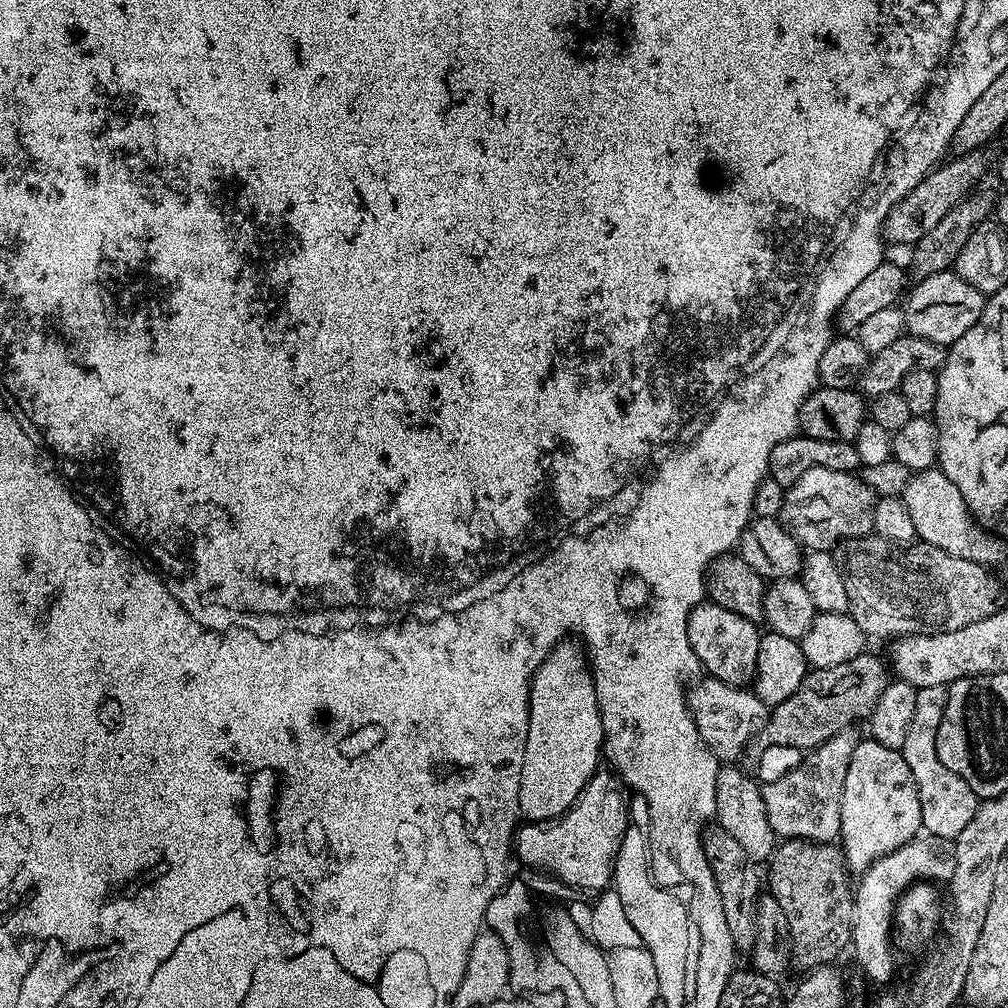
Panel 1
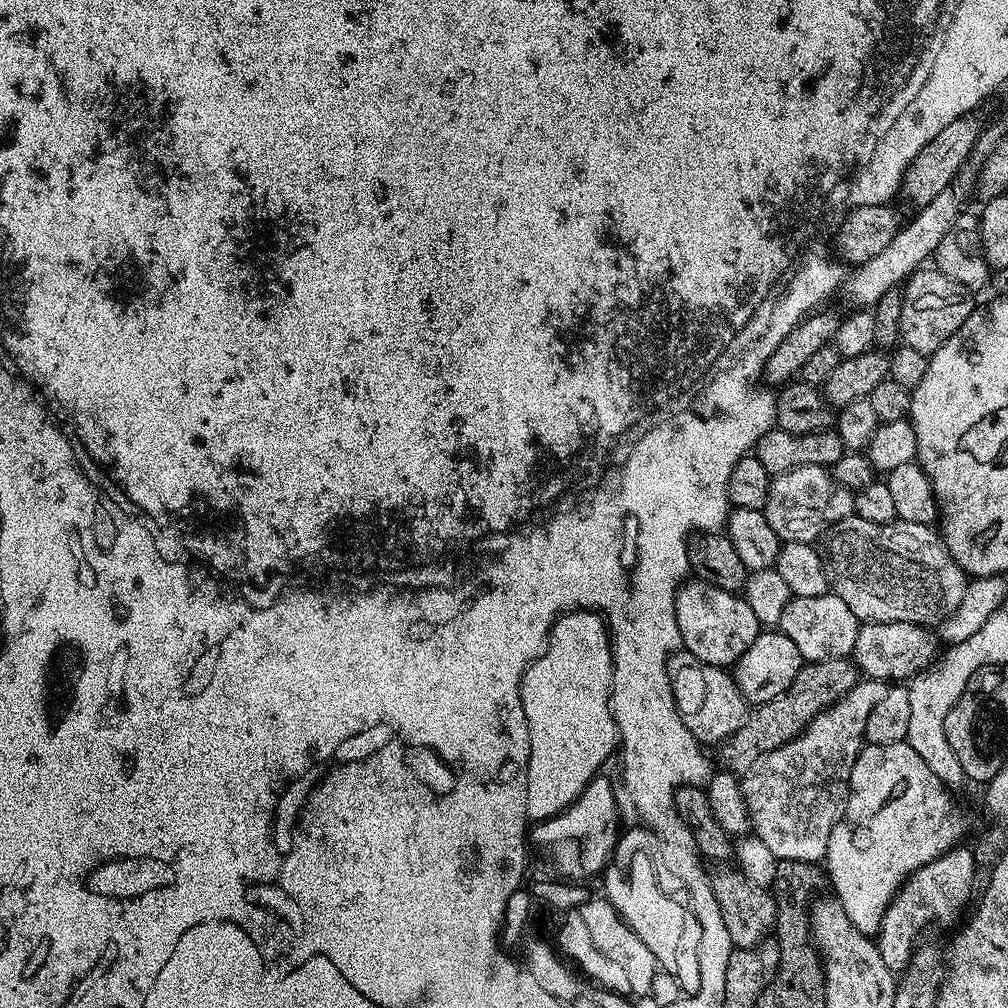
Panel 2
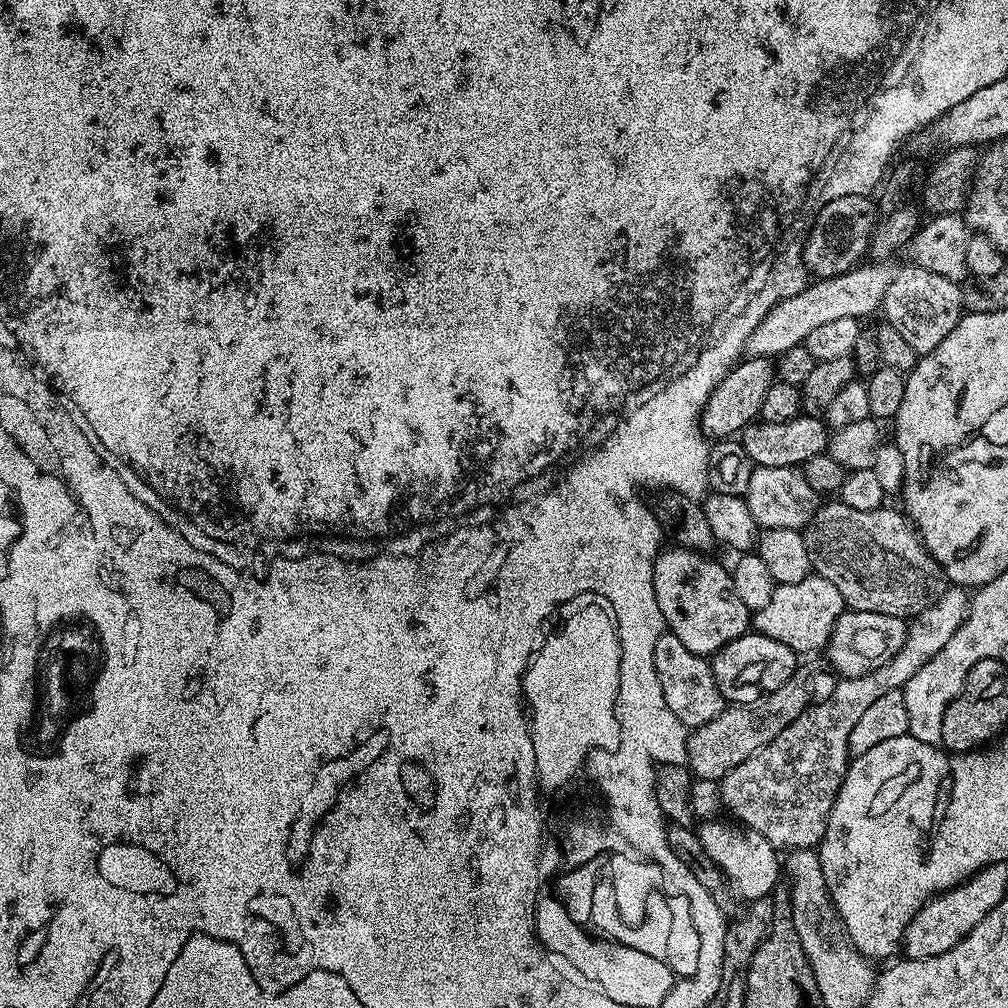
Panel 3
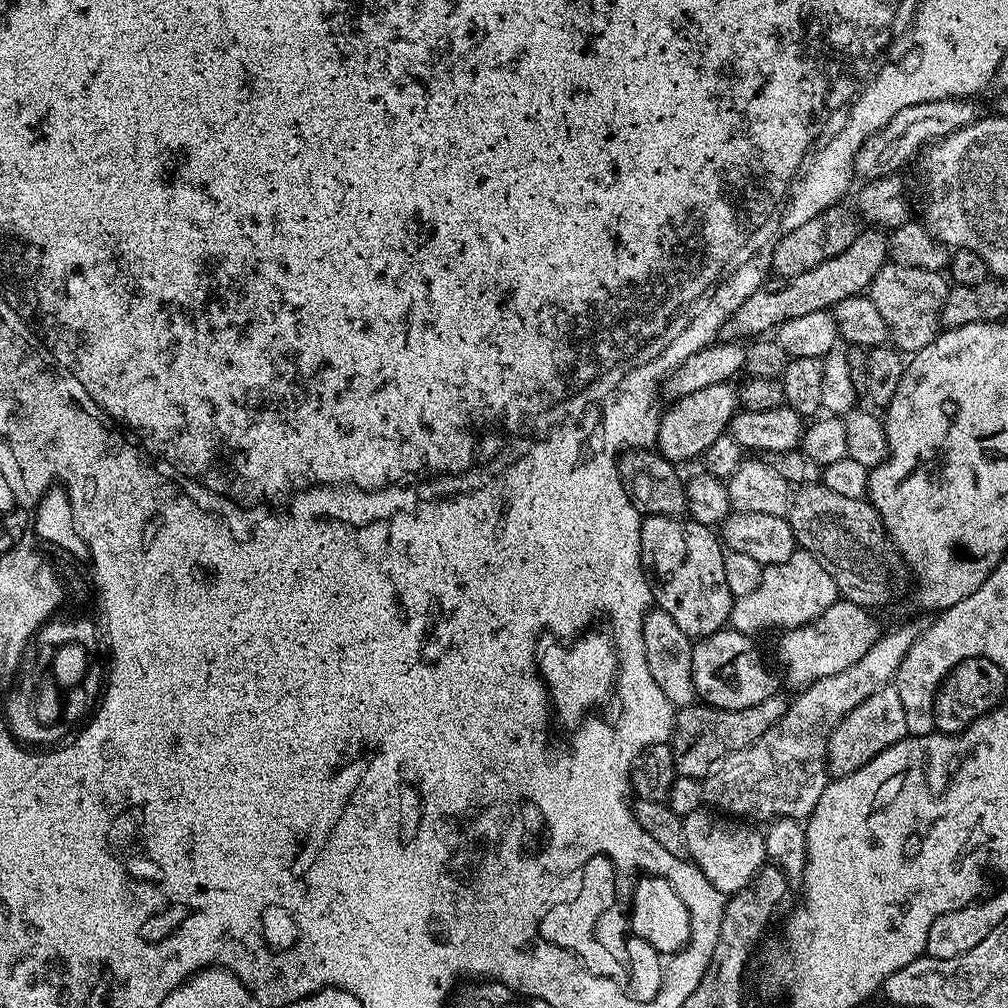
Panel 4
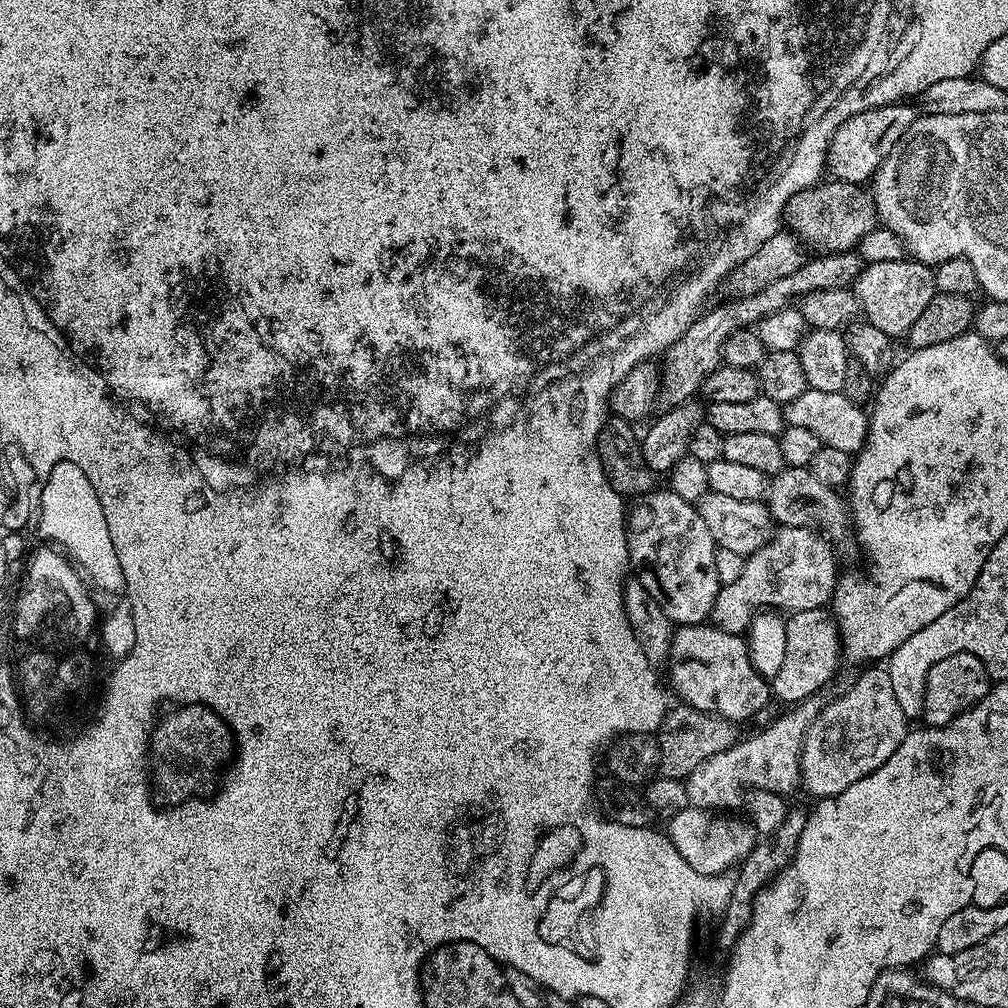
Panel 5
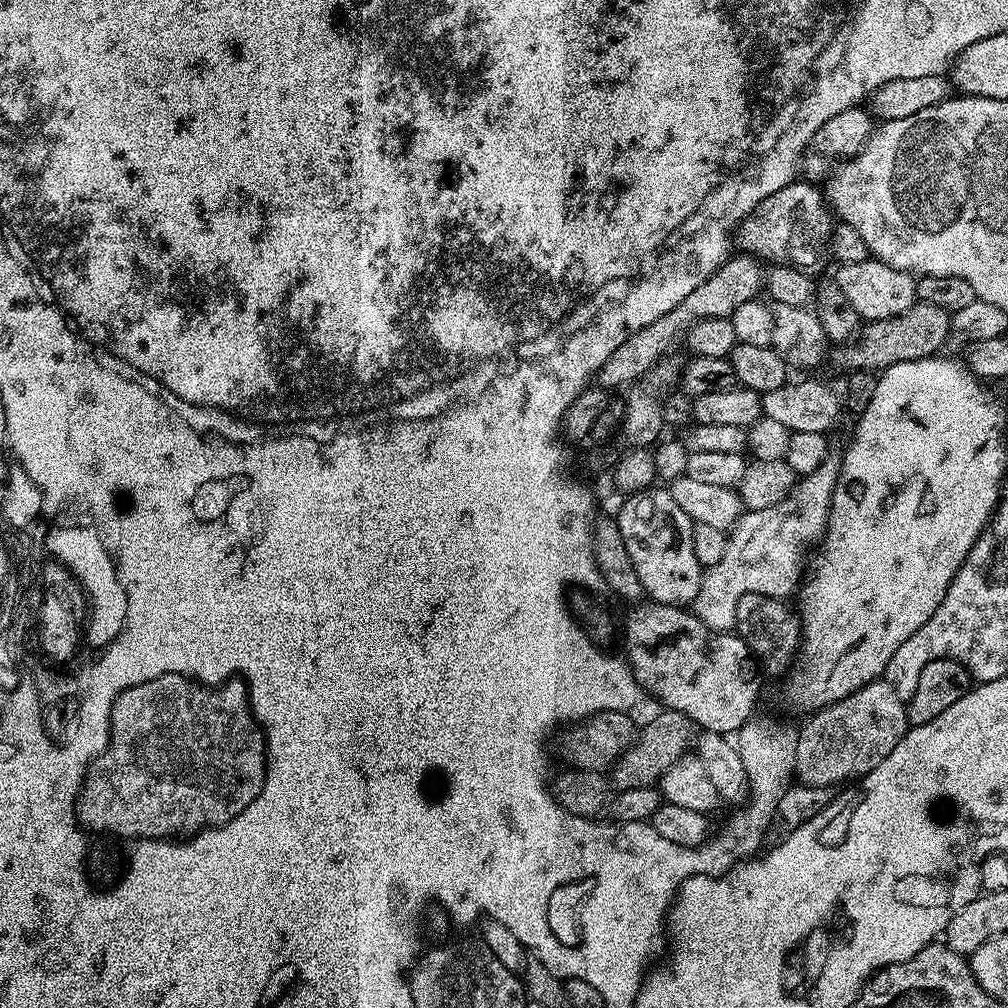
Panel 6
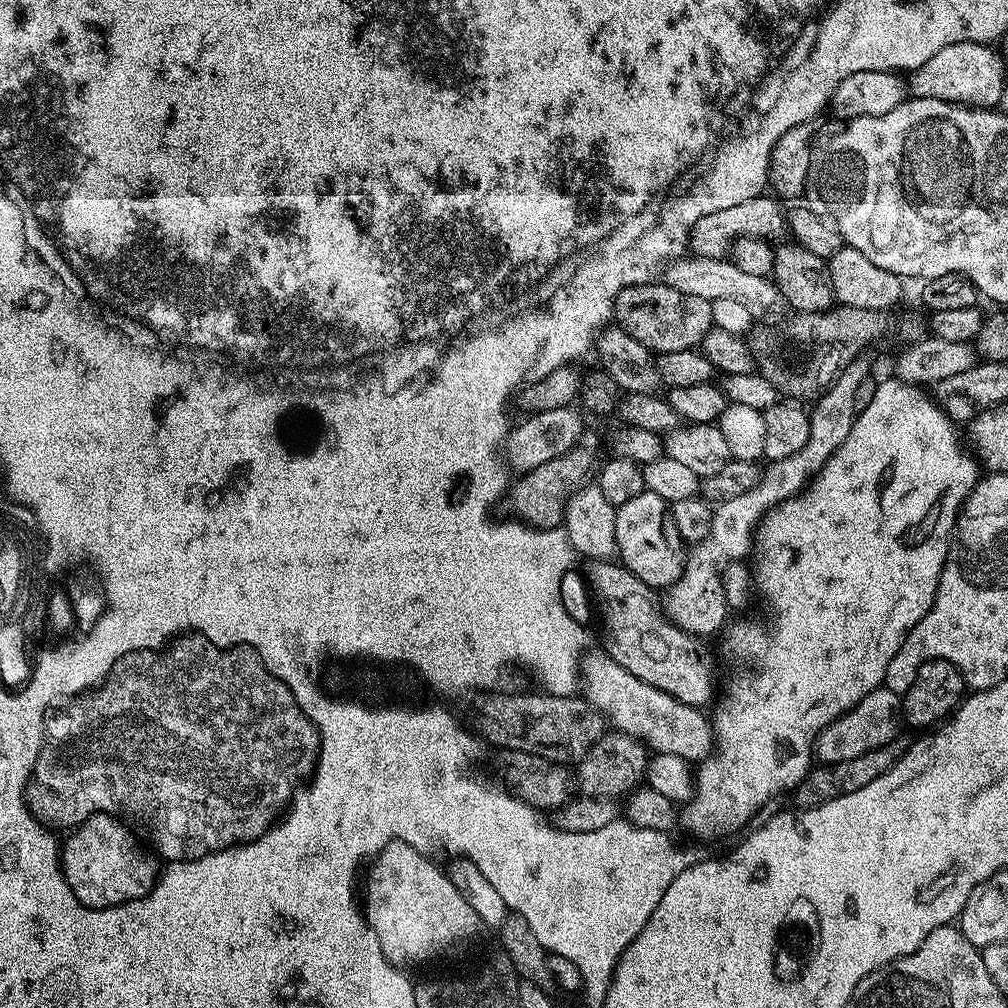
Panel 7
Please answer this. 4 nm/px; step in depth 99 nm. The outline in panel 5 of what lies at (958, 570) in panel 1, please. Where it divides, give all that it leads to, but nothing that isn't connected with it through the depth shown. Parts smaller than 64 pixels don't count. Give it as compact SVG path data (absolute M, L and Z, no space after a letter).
M785 467L766 484L766 503L773 521L785 528L811 528L825 537L849 535L850 509L848 501L837 489L814 478L811 467Z

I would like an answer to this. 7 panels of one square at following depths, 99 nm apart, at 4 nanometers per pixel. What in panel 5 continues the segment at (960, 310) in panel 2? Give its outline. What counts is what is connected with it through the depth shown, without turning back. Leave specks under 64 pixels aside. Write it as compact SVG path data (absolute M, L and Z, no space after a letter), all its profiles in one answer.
M911 258L865 264L850 287L860 304L863 319L878 326L882 334L893 338L907 337L910 326L922 318L922 310L930 306L937 294L933 269L922 261Z

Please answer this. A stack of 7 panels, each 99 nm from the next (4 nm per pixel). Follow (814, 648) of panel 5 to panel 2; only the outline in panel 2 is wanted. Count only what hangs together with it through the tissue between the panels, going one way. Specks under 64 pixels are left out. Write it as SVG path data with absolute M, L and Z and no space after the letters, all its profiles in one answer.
M910 622L861 623L858 638L854 638L851 659L867 679L885 682L908 682L912 677L937 663L938 636L922 624Z

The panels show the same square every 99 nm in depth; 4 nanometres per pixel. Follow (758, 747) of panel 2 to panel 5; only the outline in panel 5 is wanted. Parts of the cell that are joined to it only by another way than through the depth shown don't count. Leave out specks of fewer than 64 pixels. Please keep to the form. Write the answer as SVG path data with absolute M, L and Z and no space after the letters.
M687 706L673 707L664 713L664 723L658 729L660 745L659 775L675 780L684 780L706 758L722 754L738 742L737 725L721 716L712 716L709 712L699 712Z

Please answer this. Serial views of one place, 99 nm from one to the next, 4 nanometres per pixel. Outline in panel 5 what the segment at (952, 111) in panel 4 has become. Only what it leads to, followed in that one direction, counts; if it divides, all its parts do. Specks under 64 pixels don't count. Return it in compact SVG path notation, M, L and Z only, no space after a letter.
M908 102L883 104L862 114L854 114L846 122L842 122L828 147L827 171L832 172L831 175L835 179L851 184L863 185L871 181L886 154L894 150L894 146L903 138L909 126L916 121L917 109L912 109L910 105Z

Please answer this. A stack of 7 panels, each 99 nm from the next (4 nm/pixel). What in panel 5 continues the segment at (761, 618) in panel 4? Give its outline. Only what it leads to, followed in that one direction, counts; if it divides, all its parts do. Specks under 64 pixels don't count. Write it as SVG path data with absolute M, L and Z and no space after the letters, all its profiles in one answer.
M811 528L773 531L767 544L745 559L738 582L721 587L712 607L711 623L735 636L747 633L761 610L785 608L785 613L823 608L836 591L836 556L821 533Z

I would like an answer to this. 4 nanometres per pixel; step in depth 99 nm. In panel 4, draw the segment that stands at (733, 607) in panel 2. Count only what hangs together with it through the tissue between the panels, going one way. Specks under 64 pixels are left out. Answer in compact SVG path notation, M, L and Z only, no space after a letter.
M645 515L640 521L640 561L648 576L648 584L652 587L655 607L666 610L666 614L674 618L674 623L693 638L721 631L728 624L732 613L734 598L726 582L725 549L722 547L721 537L712 532L715 531L707 524L699 524L691 518L678 516Z

